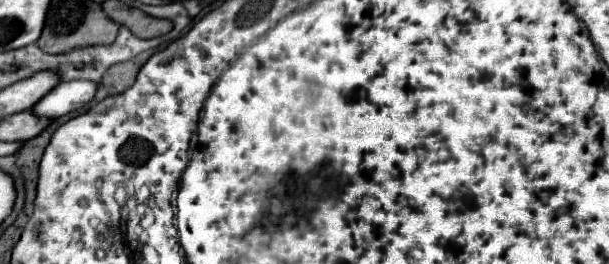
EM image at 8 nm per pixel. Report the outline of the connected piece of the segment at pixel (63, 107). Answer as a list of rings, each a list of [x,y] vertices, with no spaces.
[[[65,81],[57,83],[31,111],[35,117],[55,119],[81,109],[93,99],[97,85],[93,81]]]

